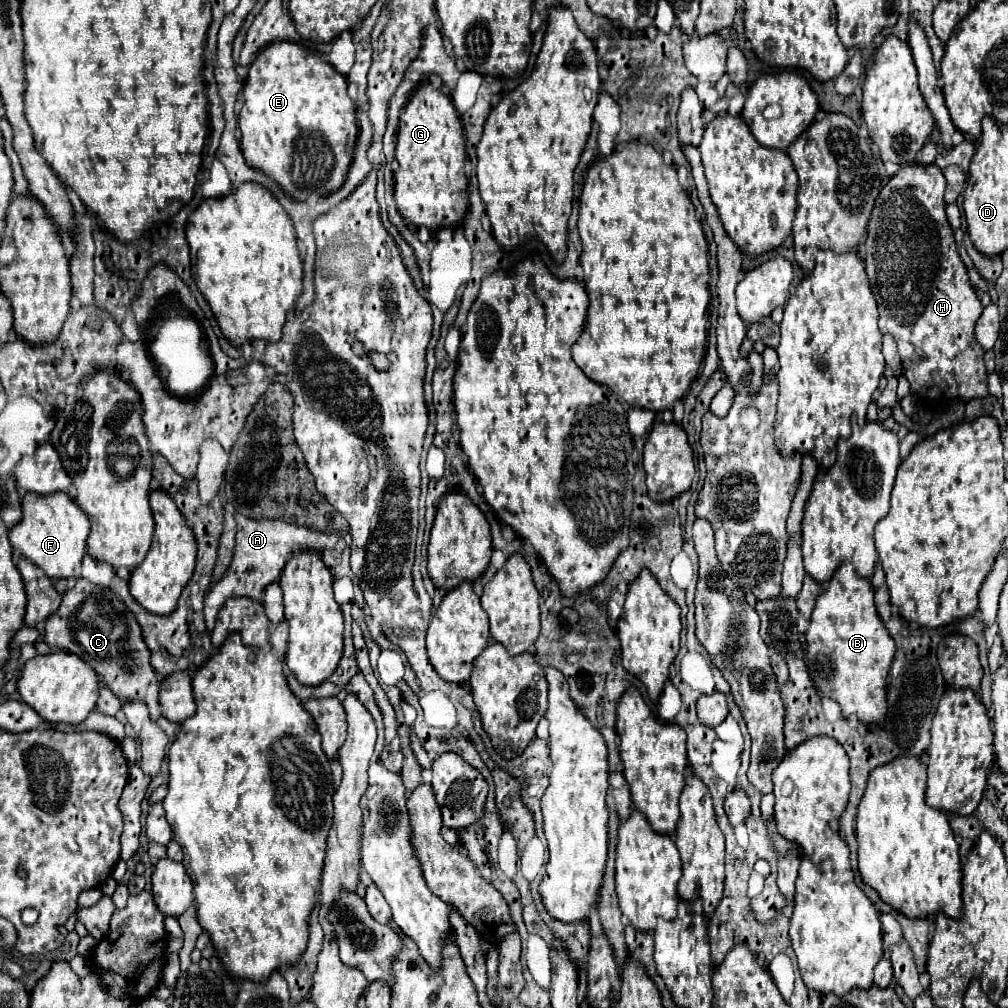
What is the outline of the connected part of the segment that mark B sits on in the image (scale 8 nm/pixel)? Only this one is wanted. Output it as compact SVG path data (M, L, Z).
M843 561L833 577L827 581L825 591L817 597L813 615L809 619L809 629L805 633L809 653L807 653L807 667L811 673L811 679L815 687L821 691L823 697L829 697L837 701L845 717L847 715L857 715L861 723L883 723L885 717L885 697L887 697L887 675L891 669L891 661L895 655L895 643L885 629L885 623L875 611L875 591L871 587L871 581L857 575L853 565L849 561Z

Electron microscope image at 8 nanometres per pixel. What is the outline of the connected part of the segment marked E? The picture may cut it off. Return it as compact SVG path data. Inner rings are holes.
M275 41L263 47L249 65L241 91L241 149L251 167L273 177L291 197L305 201L311 195L327 195L345 181L357 141L355 103L347 95L347 79L331 63L295 41Z

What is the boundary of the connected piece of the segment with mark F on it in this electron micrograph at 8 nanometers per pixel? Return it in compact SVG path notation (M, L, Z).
M27 493L21 499L23 503L23 519L9 531L11 547L33 565L45 571L45 575L53 581L59 579L79 579L81 577L81 559L87 551L87 535L89 535L89 519L77 507L77 503L67 493L49 493L49 495L33 495Z

